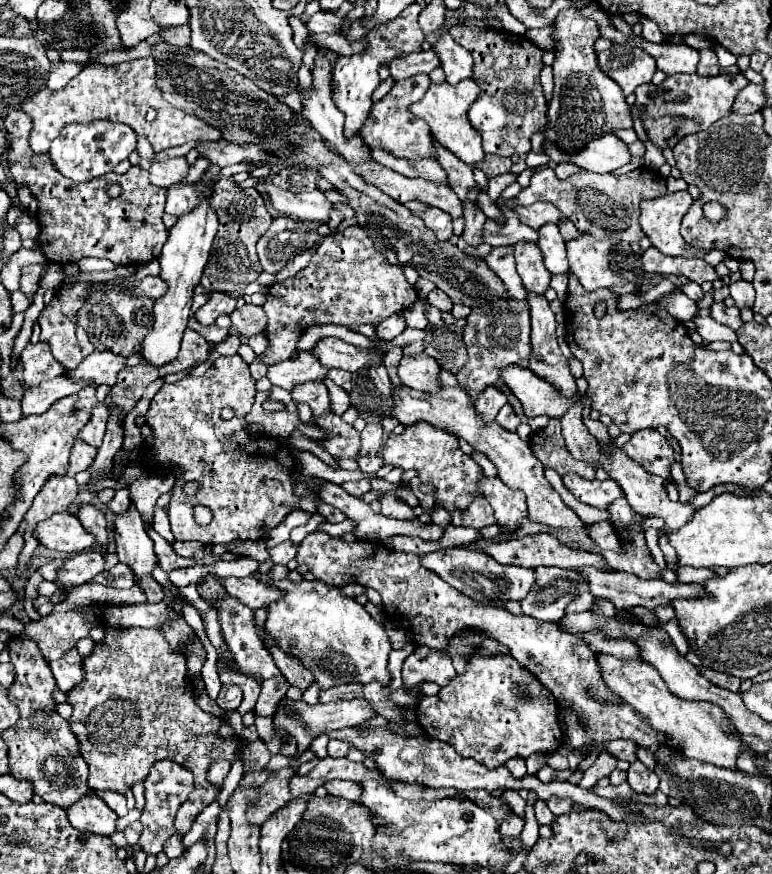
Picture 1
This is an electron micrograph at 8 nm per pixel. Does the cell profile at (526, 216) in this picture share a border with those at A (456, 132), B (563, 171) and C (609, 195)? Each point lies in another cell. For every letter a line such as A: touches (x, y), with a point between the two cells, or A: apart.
A: apart
B: apart
C: touches (541, 201)

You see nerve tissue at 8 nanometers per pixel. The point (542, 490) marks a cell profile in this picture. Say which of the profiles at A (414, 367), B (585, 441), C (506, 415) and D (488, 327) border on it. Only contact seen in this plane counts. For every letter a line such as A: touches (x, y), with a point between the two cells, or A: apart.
A: touches (422, 390)
B: apart
C: touches (504, 428)
D: touches (467, 395)

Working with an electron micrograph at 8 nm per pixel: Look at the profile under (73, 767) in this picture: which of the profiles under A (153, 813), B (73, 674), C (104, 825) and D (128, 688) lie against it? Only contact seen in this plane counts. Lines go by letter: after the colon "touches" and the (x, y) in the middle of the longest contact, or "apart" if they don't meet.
A: apart
B: touches (52, 674)
C: touches (76, 801)
D: touches (79, 752)

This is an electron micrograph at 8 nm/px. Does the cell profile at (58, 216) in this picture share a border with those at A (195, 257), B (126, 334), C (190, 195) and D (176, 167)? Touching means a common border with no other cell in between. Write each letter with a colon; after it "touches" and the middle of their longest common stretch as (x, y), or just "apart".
A: touches (162, 245)
B: apart
C: touches (165, 200)
D: touches (152, 183)

